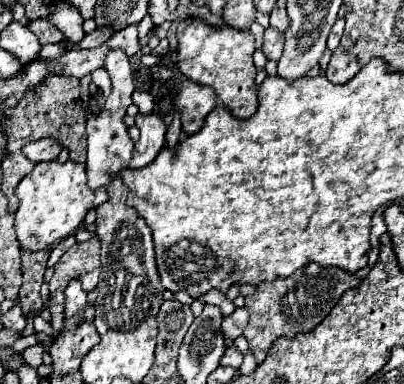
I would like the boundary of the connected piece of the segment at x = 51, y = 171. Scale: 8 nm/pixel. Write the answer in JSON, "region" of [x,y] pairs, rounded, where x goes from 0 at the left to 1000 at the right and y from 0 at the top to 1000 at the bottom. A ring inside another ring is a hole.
{"region":[[[181,419],[92,424],[87,440],[47,477],[42,513],[42,617],[57,654],[106,654],[146,633],[156,617],[181,612],[205,581],[215,549],[270,518],[260,487],[245,497],[215,487],[210,435]]]}

